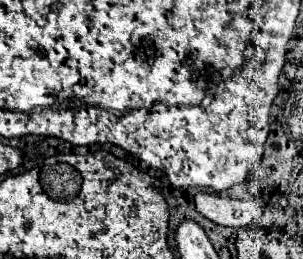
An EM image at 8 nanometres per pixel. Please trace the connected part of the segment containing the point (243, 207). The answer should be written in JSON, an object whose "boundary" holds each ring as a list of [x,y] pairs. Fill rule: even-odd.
{"boundary":[[[211,192],[195,194],[197,210],[215,224],[243,228],[263,214],[263,208],[255,200],[235,200]]]}

